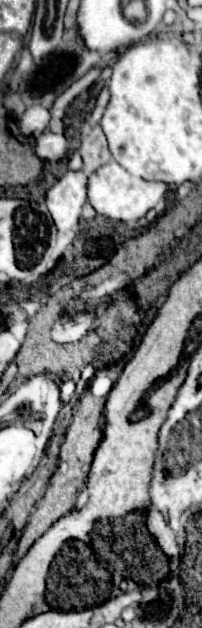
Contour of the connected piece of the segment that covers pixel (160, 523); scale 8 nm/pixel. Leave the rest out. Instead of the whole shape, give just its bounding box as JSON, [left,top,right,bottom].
[145,511,179,569]

